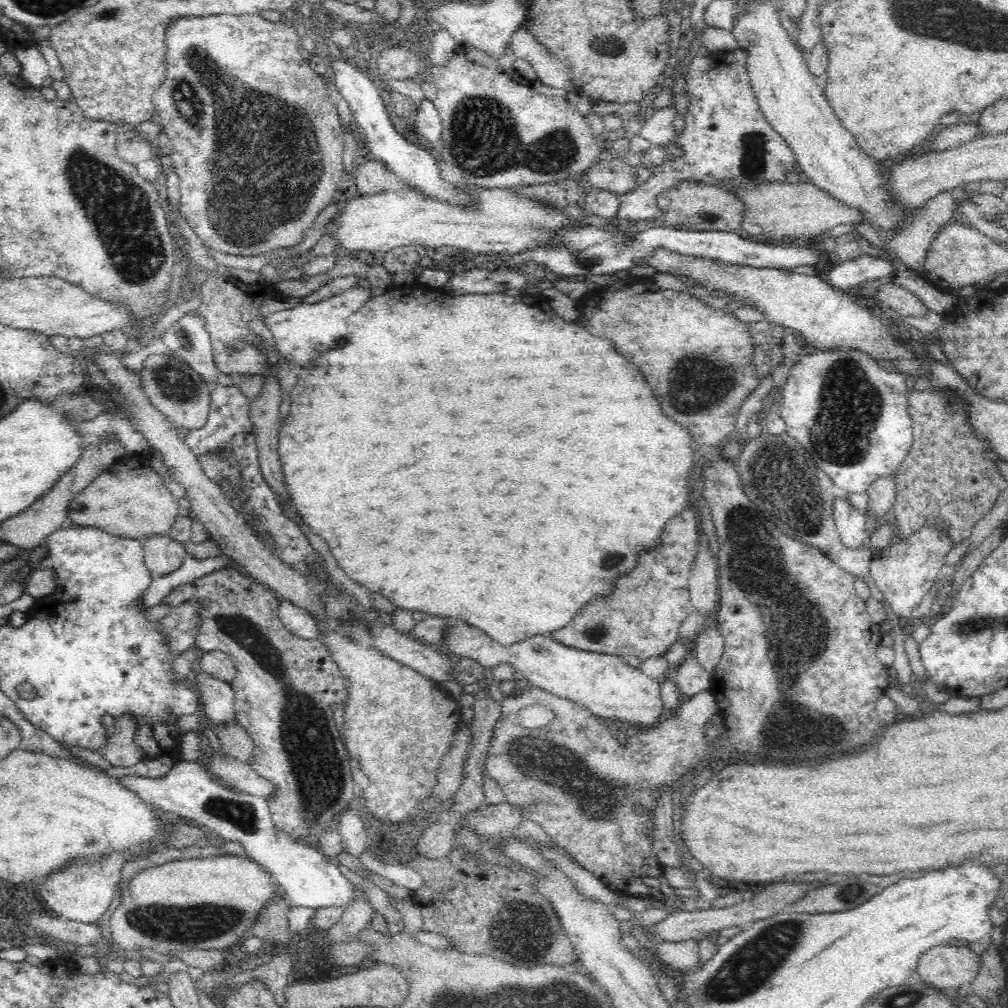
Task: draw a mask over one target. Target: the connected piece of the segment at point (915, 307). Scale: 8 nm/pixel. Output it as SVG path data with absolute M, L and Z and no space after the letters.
M883 280L878 281L882 282L880 282L880 286L874 294L884 304L886 312L900 315L901 317L926 316L928 314L928 308L924 306L922 300L916 294L912 294L911 291L893 282L884 284Z

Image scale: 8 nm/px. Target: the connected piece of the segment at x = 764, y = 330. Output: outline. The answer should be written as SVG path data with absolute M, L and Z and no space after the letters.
M770 321L750 322L748 330L755 345L754 367L760 376L772 374L778 364L782 363L782 346L784 342L784 328L770 323Z

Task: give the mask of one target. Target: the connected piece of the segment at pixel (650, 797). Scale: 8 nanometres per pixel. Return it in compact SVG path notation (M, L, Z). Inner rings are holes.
M522 684L512 694L506 695L499 703L501 704L501 715L496 721L492 740L490 740L491 748L487 753L485 771L486 777L491 778L498 783L498 787L502 789L502 792L505 795L505 801L514 806L521 806L521 808L524 808L524 814L522 814L524 820L529 819L540 825L544 832L550 836L554 844L561 846L566 852L569 852L573 860L579 863L580 866L583 866L585 869L592 872L592 874L600 877L600 880L603 880L604 884L607 885L607 888L614 893L620 892L622 896L630 897L648 897L649 899L660 900L669 907L677 908L682 902L681 898L677 897L675 888L672 888L668 879L664 877L664 866L661 864L660 859L656 857L656 853L654 853L654 849L652 848L652 846L654 846L654 844L652 844L652 836L654 836L654 818L632 818L632 814L634 814L634 806L642 806L644 816L654 816L654 808L656 808L656 802L654 802L654 800L660 796L662 788L668 786L668 788L674 790L676 784L680 782L680 778L682 778L686 772L690 772L692 768L696 768L696 766L700 764L702 758L707 758L709 745L706 742L706 736L704 735L704 724L710 720L713 714L719 712L715 697L708 690L690 697L688 701L680 704L674 714L666 712L666 714L660 717L651 727L628 737L624 746L620 745L617 737L610 735L606 725L602 724L600 719L598 719L596 715L593 715L585 706L572 702L566 698L560 698L546 690ZM539 704L549 705L552 712L555 714L554 718L542 728L530 730L520 726L520 723L518 723L518 711L527 706Z

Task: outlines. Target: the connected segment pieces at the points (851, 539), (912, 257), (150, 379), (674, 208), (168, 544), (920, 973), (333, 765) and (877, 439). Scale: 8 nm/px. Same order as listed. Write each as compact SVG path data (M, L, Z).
M836 495L832 515L839 538L848 549L862 550L868 543L872 527L864 511L856 510L843 495Z
M964 184L954 188L954 190L944 190L944 192L940 192L938 196L934 196L934 198L924 204L920 213L911 218L902 231L887 242L885 247L887 252L897 256L900 262L904 262L910 271L914 271L914 273L922 277L924 260L928 256L930 244L932 244L932 241L946 224L953 223L957 219L957 202L969 196L967 193L965 196L963 187Z
M151 354L143 364L141 382L150 403L181 432L202 428L211 406L210 388L180 356Z
M682 180L672 190L658 194L657 206L663 213L656 219L663 221L664 227L691 231L740 231L746 212L744 203L729 191L694 180Z
M150 535L143 538L145 565L151 576L158 578L178 570L186 558L186 546L168 535Z
M940 945L919 958L916 978L934 988L958 988L971 983L980 972L978 953L969 947Z
M231 567L212 572L178 586L162 603L175 607L184 601L200 603L200 628L194 642L199 654L220 650L230 655L236 665L237 674L231 682L236 693L234 719L253 740L252 768L277 787L277 792L266 799L275 826L296 841L311 834L312 824L328 831L335 816L340 816L359 798L352 777L351 758L343 734L332 717L334 705L348 697L348 679L340 672L322 641L296 636L284 628L279 617L277 594L248 574L243 575Z
M818 350L815 352L803 355L803 357L791 368L786 384L783 388L783 398L779 406L779 413L786 425L787 433L798 440L798 444L802 444L816 460L818 468L822 470L823 474L830 477L836 486L836 491L844 491L846 493L854 492L867 492L868 486L872 482L876 482L878 478L884 478L884 476L892 476L900 468L900 464L904 462L910 448L912 448L912 442L914 440L913 435L913 420L909 414L908 407L908 385L906 383L908 378L904 373L900 371L888 371L884 369L872 355L866 353L866 351L860 350Z

